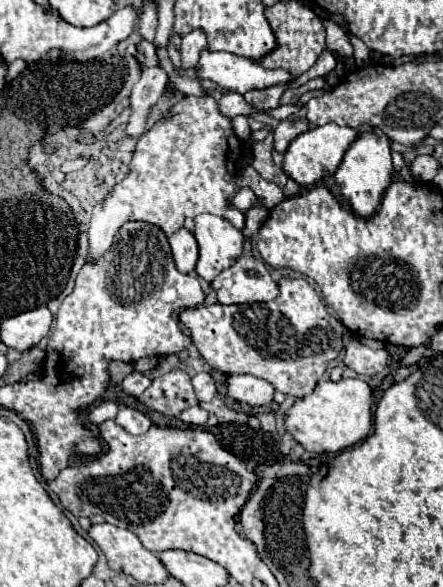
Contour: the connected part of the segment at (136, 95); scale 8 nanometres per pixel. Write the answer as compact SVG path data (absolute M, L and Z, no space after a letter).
M162 65L146 67L142 71L140 81L134 85L132 95L130 95L132 115L126 127L126 133L130 137L138 137L144 131L150 107L160 99L162 91L166 89L166 83L168 83L168 73L164 71Z

